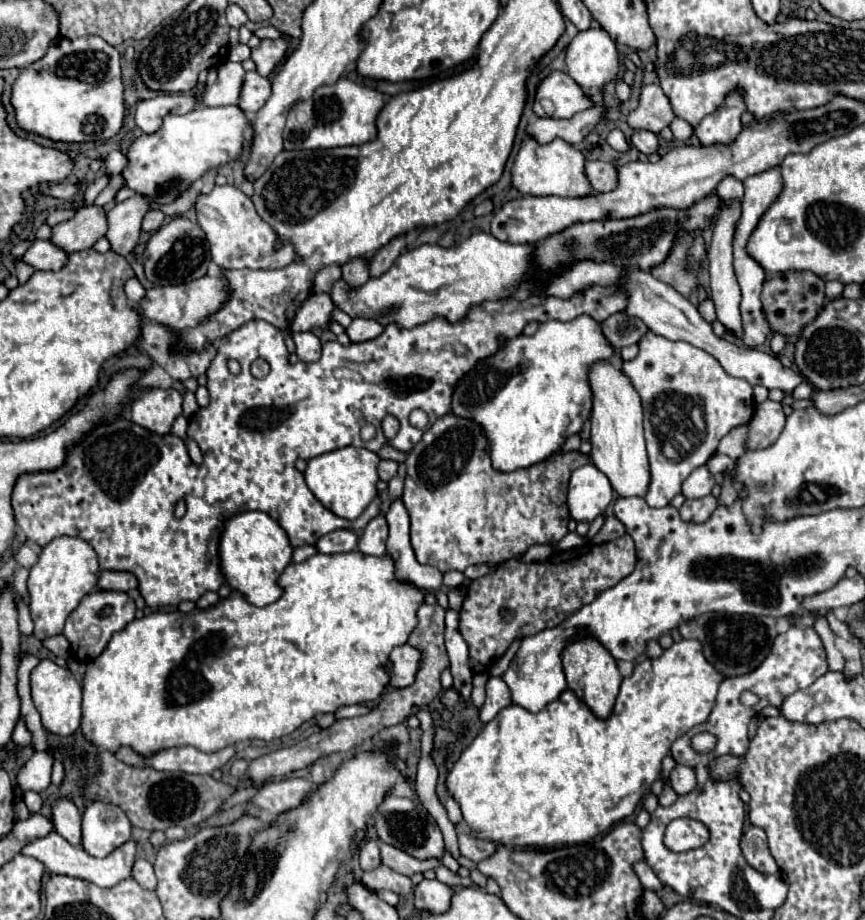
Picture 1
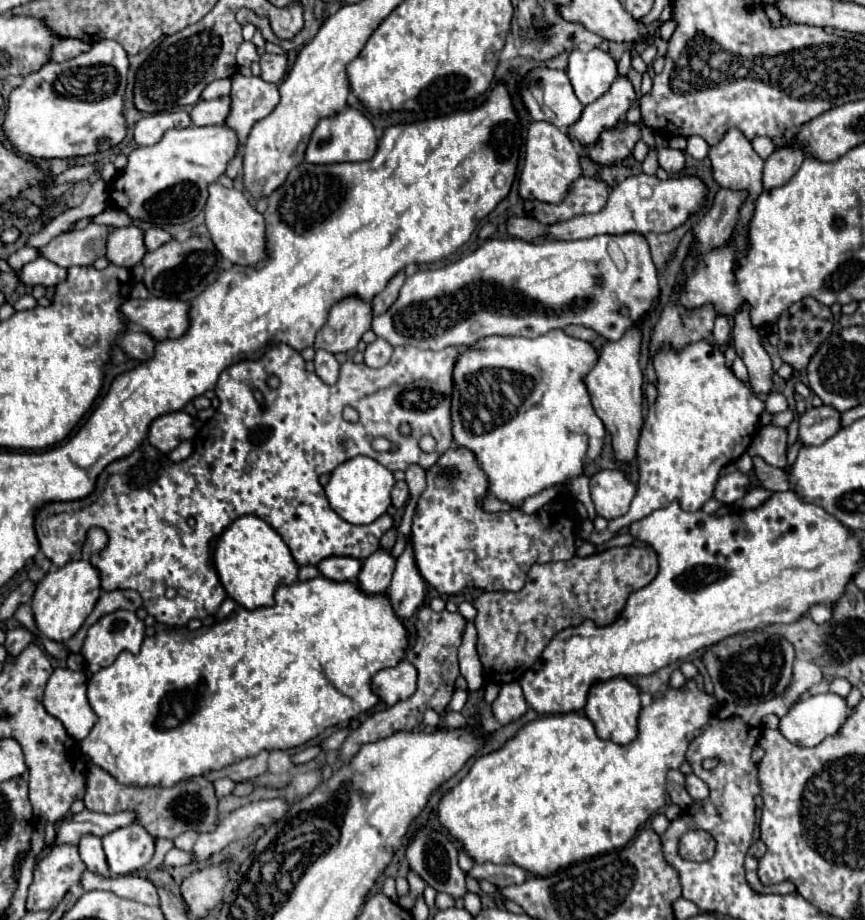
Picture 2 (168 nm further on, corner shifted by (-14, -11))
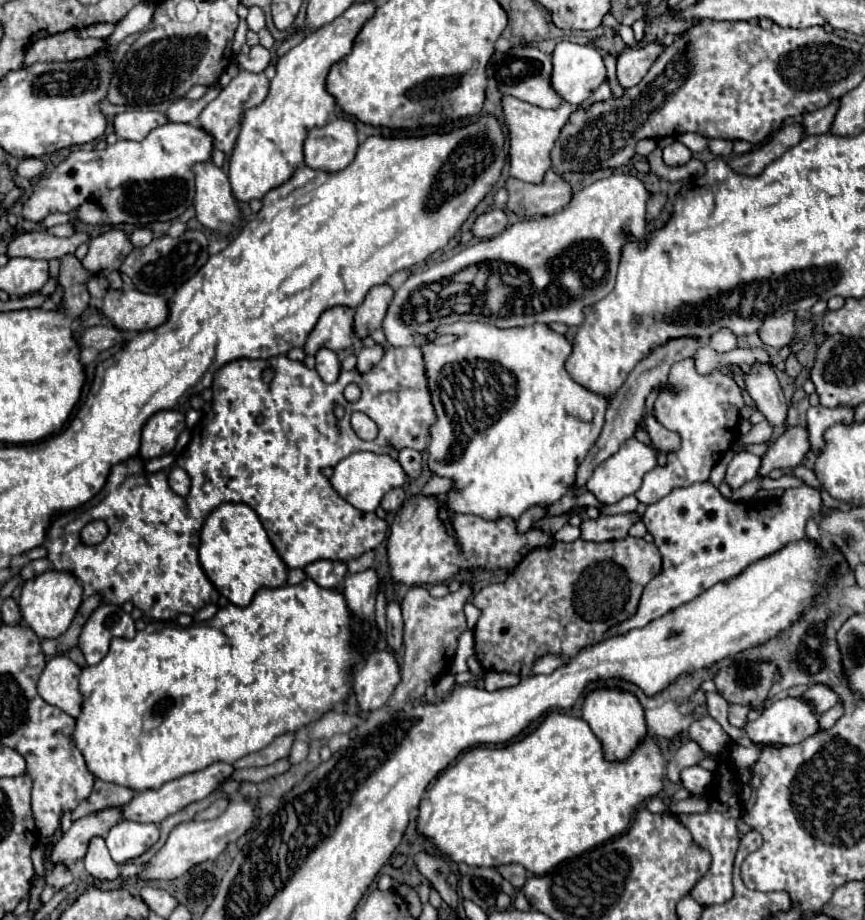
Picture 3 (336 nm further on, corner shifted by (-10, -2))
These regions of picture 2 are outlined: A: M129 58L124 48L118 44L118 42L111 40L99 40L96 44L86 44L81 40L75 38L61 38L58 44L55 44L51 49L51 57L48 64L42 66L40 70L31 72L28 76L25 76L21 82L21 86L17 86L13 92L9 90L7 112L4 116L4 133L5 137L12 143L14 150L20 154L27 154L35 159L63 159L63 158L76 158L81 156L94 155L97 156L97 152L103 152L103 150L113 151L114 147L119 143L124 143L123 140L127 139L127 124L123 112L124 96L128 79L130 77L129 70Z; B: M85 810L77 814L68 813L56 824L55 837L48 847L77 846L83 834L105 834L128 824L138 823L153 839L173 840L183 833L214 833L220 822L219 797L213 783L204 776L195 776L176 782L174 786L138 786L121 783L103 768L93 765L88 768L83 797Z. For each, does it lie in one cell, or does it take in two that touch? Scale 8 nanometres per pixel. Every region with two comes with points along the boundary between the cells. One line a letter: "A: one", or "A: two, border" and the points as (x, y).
A: two, border (91, 45), (89, 49), (72, 58), (67, 58), (63, 61), (50, 61)
B: two, border (86, 809), (102, 813), (129, 812), (136, 822)

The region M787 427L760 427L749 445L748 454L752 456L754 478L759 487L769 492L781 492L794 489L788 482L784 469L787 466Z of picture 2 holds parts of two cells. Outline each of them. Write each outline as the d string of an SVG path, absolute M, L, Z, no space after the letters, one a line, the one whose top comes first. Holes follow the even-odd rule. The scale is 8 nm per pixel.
M770 426L760 427L749 445L748 454L760 457L767 465L785 469L787 466L787 427Z
M752 457L754 478L757 478L759 487L769 492L781 492L788 489L794 489L794 486L788 482L784 469L774 468L767 465L760 457Z

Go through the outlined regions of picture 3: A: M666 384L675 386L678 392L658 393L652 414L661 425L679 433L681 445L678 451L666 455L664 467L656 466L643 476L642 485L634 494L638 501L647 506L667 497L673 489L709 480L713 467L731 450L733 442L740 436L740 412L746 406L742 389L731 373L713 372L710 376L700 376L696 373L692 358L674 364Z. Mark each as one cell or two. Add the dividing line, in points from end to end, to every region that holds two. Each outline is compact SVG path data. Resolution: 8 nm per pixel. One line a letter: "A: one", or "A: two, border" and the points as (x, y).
A: one

